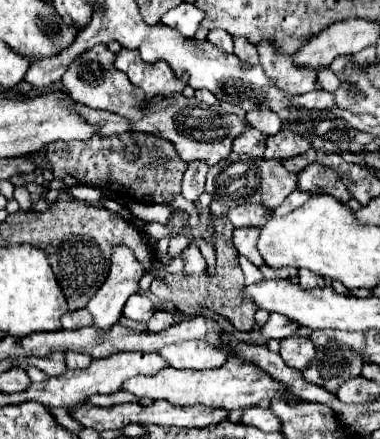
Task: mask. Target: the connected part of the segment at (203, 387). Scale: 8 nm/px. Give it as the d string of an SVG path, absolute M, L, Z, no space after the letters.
M231 357L225 365L209 371L177 371L173 367L161 369L153 377L131 377L121 387L127 393L133 393L135 397L149 397L149 399L165 399L173 405L209 405L215 409L225 409L225 413L231 411L243 411L245 407L257 405L261 399L271 397L285 397L285 387L271 379L263 369L259 369L253 363L243 363L237 357Z

